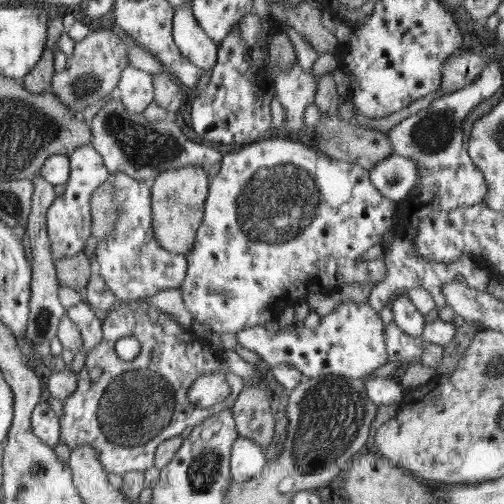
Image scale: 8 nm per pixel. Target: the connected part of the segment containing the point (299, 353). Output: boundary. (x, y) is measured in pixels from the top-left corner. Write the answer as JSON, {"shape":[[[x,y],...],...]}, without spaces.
{"shape":[[[343,302],[334,308],[328,315],[321,318],[320,324],[313,329],[304,324],[297,324],[288,331],[269,331],[263,325],[244,328],[243,331],[236,333],[237,342],[244,348],[259,354],[264,362],[272,367],[276,364],[290,364],[298,368],[307,379],[326,375],[342,375],[348,378],[358,378],[364,380],[368,378],[374,370],[384,366],[388,362],[388,351],[386,351],[386,335],[382,319],[369,303]]]}

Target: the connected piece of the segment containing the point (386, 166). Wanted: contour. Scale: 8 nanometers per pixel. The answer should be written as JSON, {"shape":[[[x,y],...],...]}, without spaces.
{"shape":[[[390,155],[386,160],[372,166],[372,184],[380,190],[384,197],[397,202],[409,196],[416,184],[420,182],[418,163],[410,157]]]}

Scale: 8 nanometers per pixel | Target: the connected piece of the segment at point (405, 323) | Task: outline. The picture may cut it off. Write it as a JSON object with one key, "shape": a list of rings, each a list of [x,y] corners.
{"shape":[[[398,294],[390,302],[394,323],[408,335],[418,337],[423,333],[426,321],[424,315],[420,313],[412,299],[407,294]]]}

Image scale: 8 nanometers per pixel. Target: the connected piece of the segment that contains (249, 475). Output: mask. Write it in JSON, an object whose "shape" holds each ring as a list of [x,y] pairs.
{"shape":[[[238,437],[231,449],[231,477],[234,483],[259,477],[266,463],[263,447],[250,438]]]}

